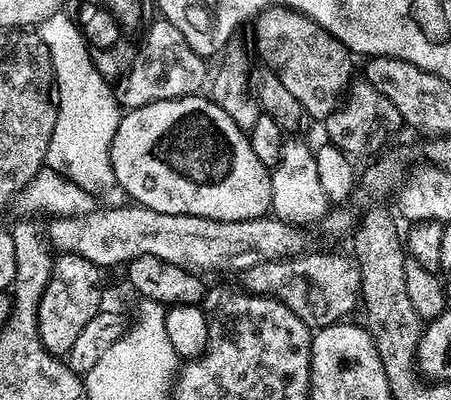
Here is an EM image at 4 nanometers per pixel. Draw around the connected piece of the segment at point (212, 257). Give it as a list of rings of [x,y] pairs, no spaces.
[[[139,205],[127,206],[108,207],[105,211],[93,209],[79,217],[60,217],[64,219],[56,219],[48,227],[50,241],[57,252],[81,255],[101,269],[116,267],[119,263],[126,265],[132,259],[149,255],[197,273],[243,273],[259,263],[286,259],[302,251],[299,230],[275,217],[218,221],[182,213],[158,213]]]

